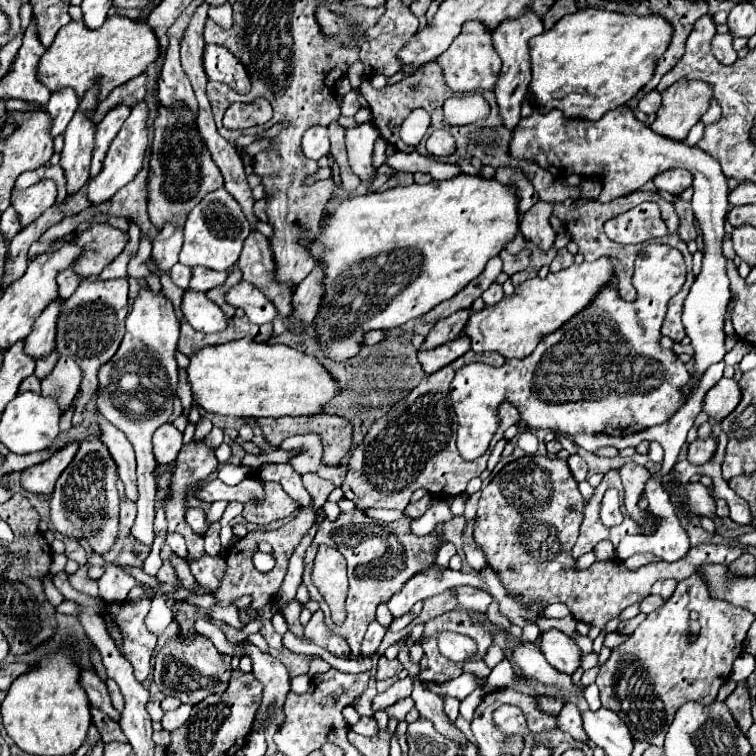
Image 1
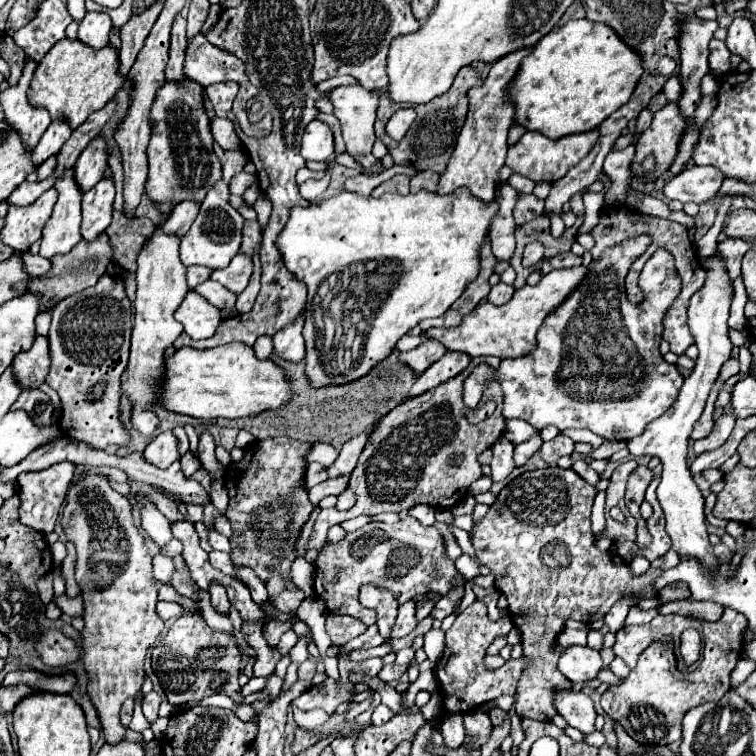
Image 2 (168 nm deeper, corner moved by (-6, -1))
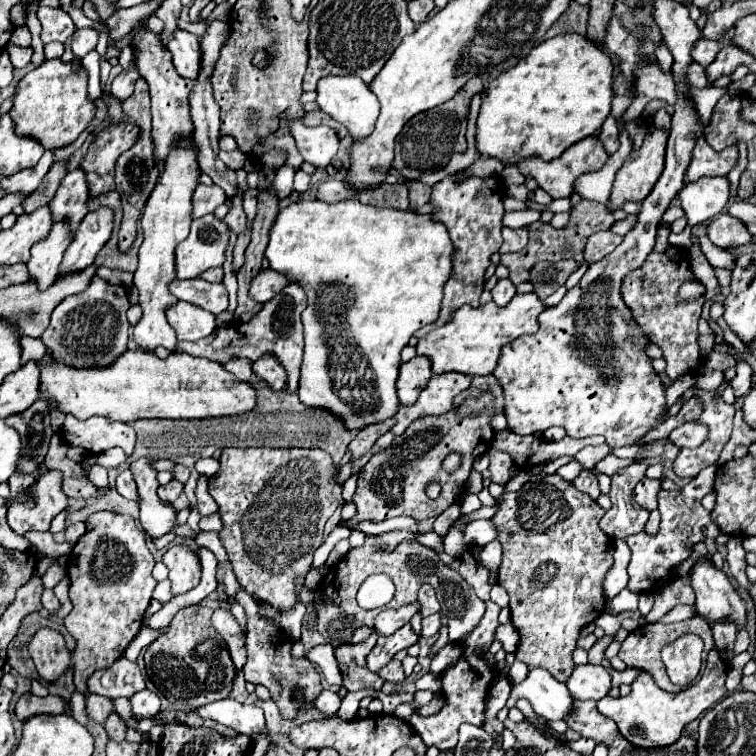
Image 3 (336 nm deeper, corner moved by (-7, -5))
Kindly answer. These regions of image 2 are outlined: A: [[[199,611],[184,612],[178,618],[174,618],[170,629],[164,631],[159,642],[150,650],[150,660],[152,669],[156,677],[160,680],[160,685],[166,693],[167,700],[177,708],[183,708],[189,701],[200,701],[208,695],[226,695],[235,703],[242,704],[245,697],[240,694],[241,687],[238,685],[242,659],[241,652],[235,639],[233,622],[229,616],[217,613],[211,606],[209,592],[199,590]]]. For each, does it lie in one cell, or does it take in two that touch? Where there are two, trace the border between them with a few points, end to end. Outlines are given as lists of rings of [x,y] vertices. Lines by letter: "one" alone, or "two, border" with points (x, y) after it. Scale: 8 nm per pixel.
A: two, border (199, 609), (203, 619), (210, 626), (219, 630), (226, 630), (232, 634)

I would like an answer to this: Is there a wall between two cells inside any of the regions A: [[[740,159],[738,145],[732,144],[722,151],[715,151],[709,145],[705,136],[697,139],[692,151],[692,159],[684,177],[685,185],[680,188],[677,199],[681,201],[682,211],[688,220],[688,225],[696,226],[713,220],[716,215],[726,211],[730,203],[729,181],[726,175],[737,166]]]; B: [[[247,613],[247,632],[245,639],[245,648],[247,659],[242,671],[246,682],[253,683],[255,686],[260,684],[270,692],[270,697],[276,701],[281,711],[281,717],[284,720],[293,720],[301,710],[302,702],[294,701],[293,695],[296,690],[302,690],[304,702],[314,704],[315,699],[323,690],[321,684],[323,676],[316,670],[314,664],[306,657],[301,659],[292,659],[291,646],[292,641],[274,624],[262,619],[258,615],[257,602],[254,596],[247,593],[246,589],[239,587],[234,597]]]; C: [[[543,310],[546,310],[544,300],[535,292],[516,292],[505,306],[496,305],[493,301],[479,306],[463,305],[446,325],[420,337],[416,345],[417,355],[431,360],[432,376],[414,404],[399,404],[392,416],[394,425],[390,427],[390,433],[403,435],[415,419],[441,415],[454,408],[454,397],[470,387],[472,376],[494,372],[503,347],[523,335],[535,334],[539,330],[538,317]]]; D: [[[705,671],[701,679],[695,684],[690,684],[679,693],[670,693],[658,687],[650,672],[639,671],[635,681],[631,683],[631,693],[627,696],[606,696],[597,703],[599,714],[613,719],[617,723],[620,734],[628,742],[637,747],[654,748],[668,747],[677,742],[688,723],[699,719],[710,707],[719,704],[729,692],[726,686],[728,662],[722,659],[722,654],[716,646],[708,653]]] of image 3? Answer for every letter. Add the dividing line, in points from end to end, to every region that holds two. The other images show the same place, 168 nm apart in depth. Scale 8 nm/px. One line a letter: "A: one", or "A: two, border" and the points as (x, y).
A: two, border (725, 177), (703, 176), (696, 180), (685, 182)
B: one
C: two, border (432, 374), (455, 370), (458, 373), (465, 373), (471, 376)
D: one

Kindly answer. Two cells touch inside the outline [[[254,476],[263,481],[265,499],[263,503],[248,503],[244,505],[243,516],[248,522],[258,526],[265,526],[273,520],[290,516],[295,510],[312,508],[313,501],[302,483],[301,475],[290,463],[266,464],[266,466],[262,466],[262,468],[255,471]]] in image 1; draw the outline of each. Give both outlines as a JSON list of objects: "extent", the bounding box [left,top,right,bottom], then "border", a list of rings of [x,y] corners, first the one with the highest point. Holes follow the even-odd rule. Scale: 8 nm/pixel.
[{"extent":[255,464,312,510],"border":[[[266,464],[255,471],[258,480],[263,482],[276,481],[282,485],[283,490],[296,500],[299,510],[312,508],[312,498],[302,483],[300,473],[288,464]]]},{"extent":[243,481,299,526],"border":[[[276,481],[263,482],[265,499],[263,503],[248,503],[244,505],[243,516],[248,522],[265,526],[273,520],[282,519],[299,511],[296,500],[283,490]]]}]

